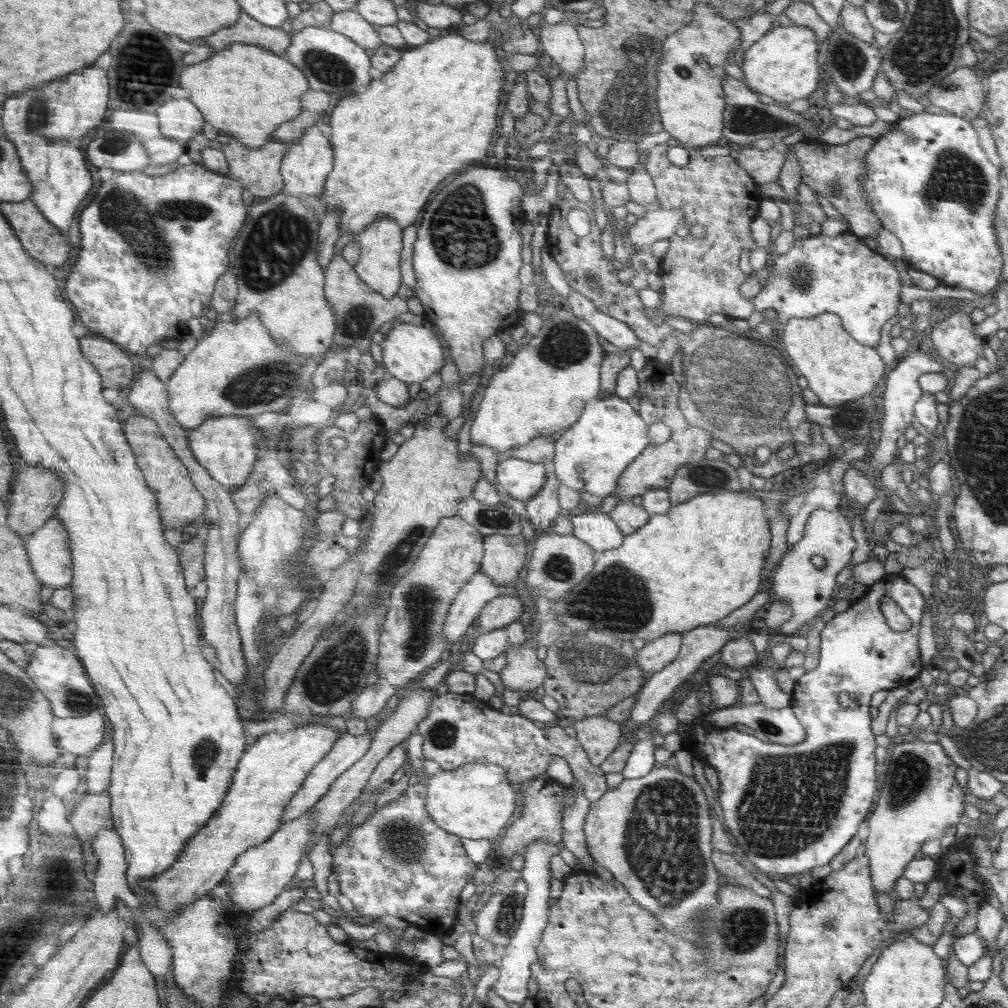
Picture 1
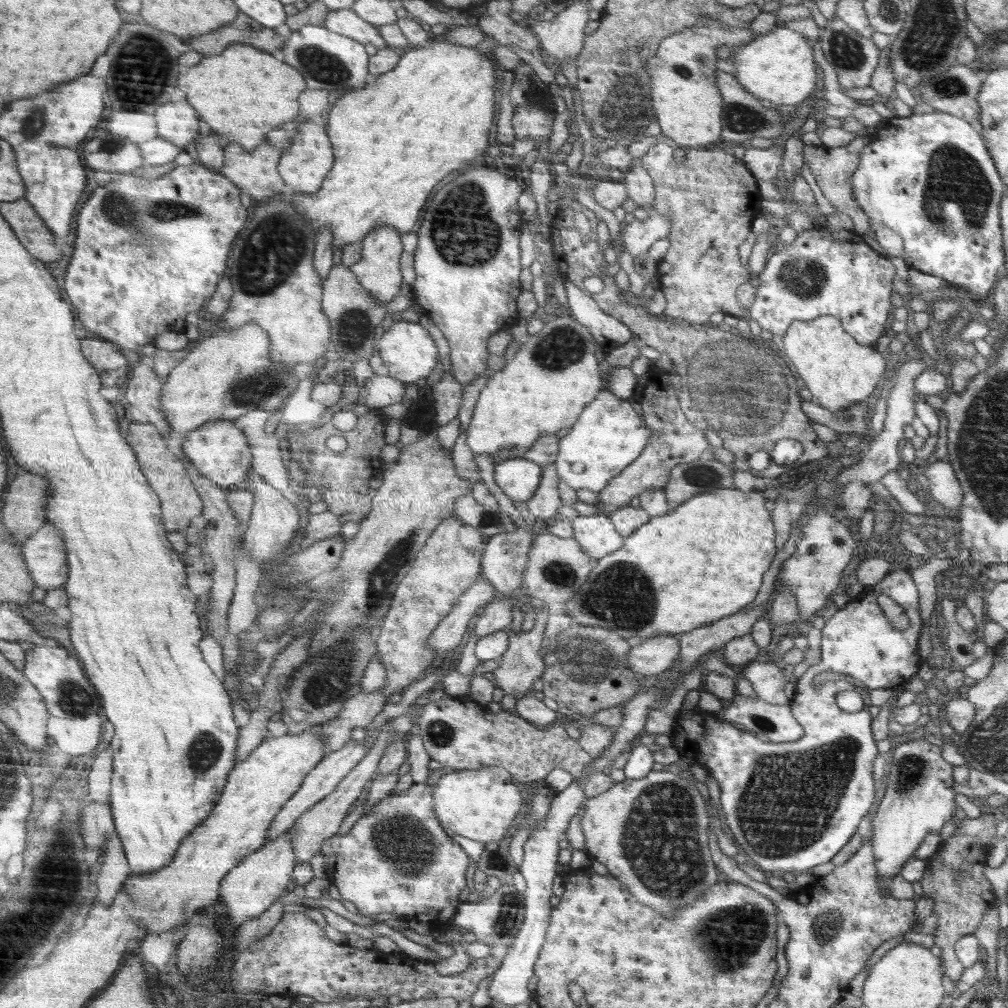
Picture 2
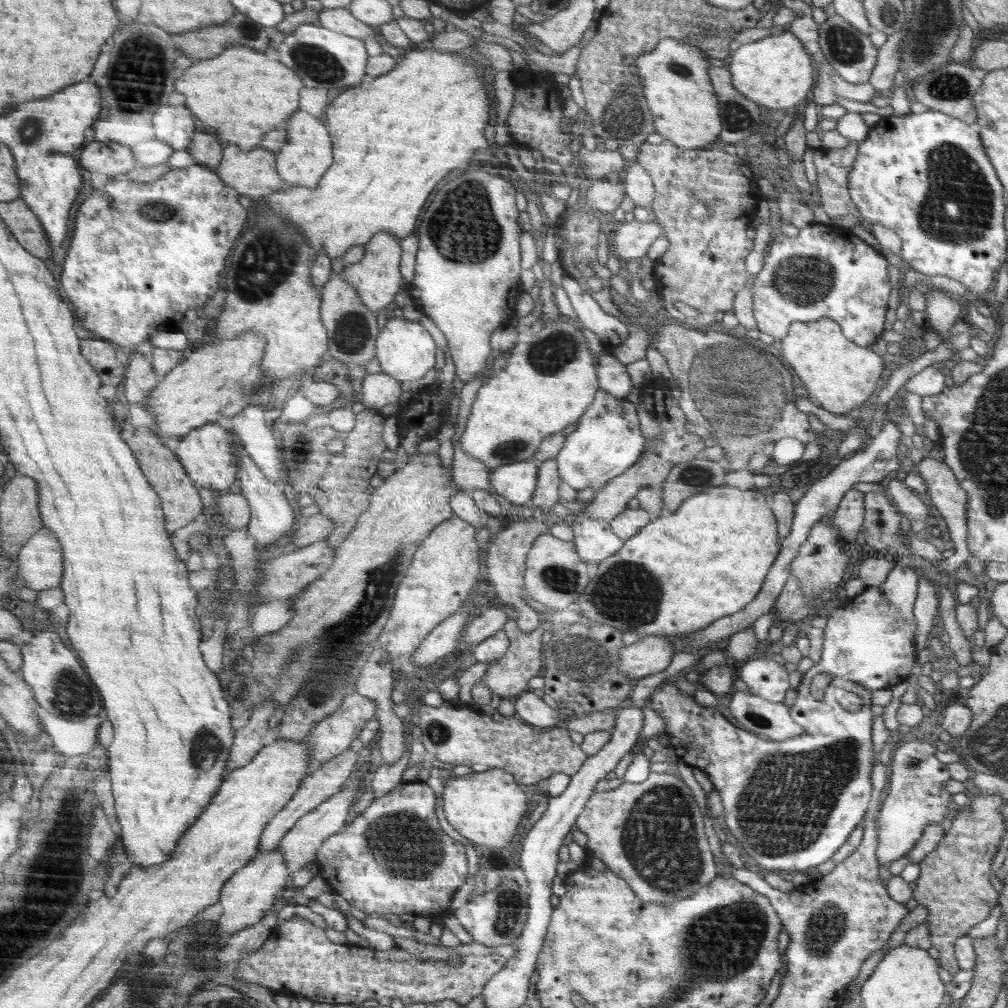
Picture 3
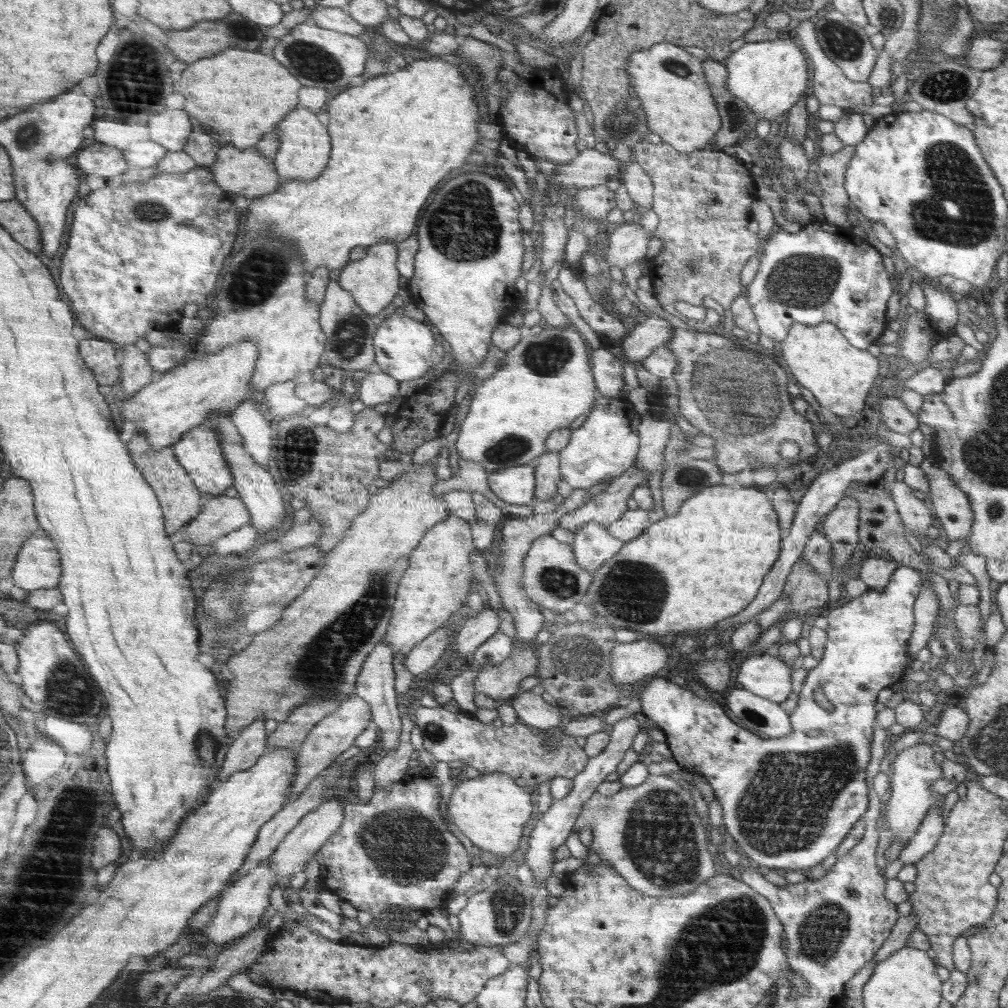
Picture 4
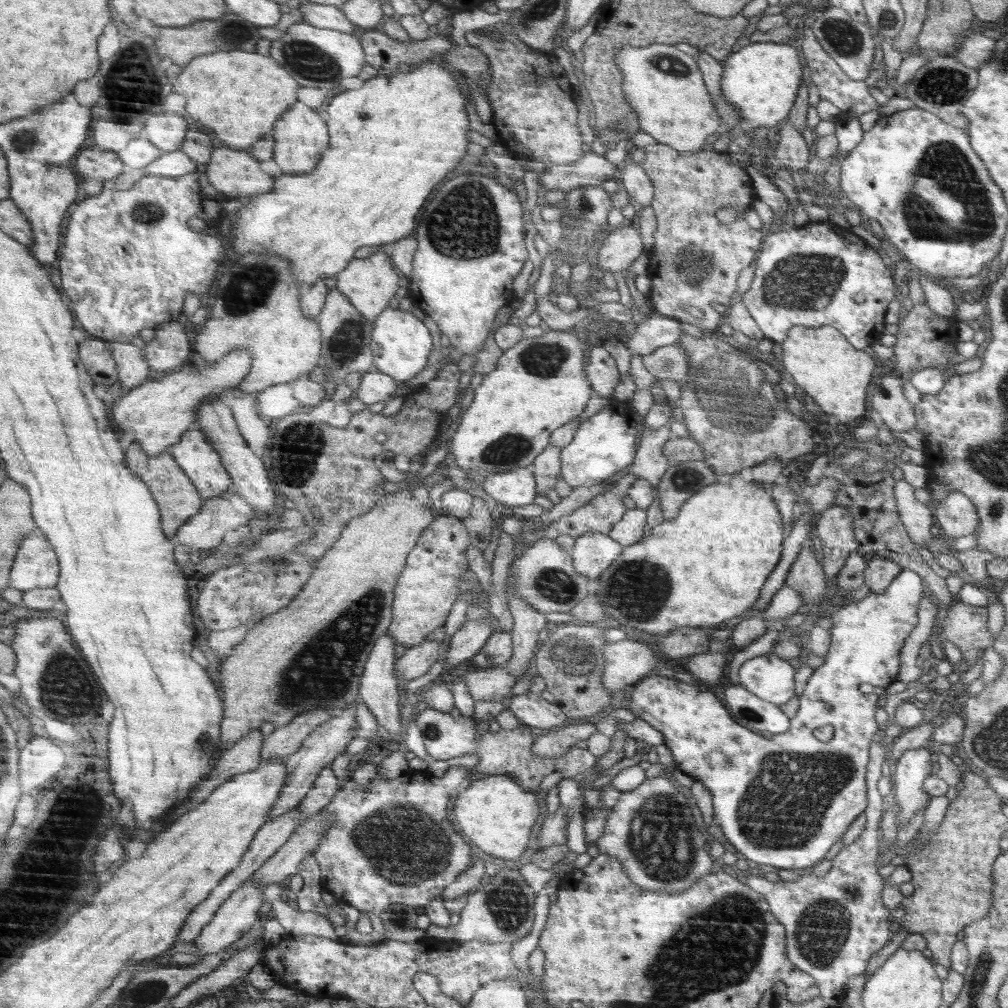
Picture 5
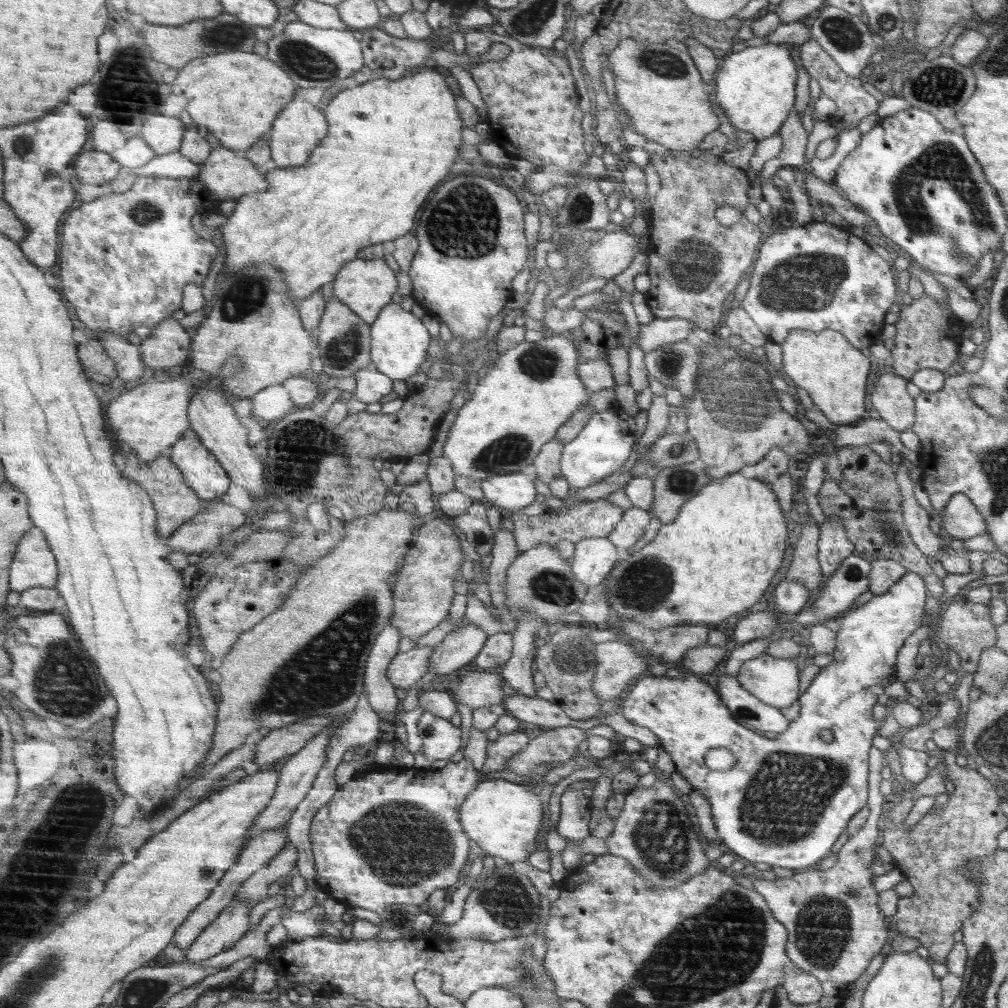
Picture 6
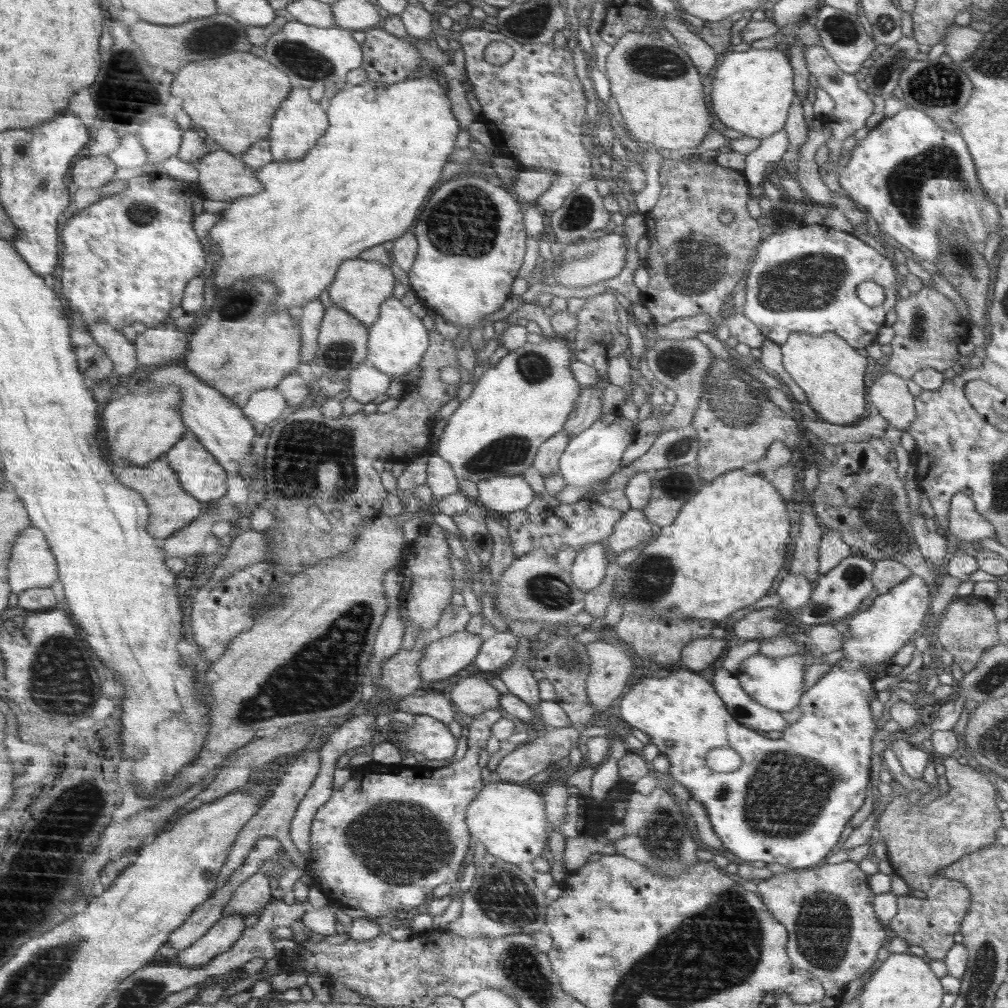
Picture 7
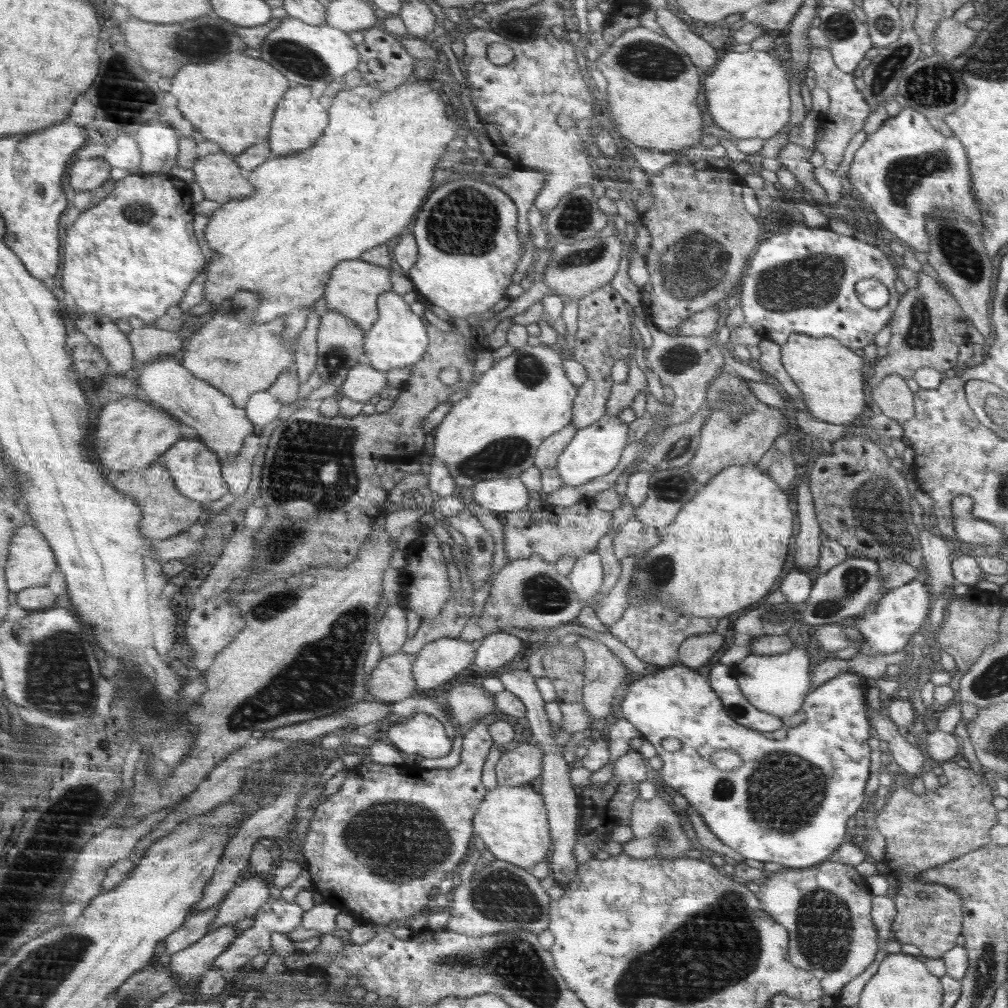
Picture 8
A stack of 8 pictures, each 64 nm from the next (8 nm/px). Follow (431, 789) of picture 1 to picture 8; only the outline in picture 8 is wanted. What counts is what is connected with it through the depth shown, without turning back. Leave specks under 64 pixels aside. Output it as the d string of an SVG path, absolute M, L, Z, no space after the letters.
M530 785L518 787L497 786L487 790L485 800L473 817L474 832L484 841L496 859L500 859L520 868L532 870L535 864L542 862L550 848L548 830L549 814L544 808L540 794L530 790Z

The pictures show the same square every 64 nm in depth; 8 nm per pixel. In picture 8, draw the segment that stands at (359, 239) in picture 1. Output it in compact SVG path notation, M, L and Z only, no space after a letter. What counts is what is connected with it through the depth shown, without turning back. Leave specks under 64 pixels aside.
M357 259L337 265L323 297L329 311L339 312L346 319L350 318L362 331L368 332L380 318L377 301L386 292L390 292L390 288L390 272L386 268Z

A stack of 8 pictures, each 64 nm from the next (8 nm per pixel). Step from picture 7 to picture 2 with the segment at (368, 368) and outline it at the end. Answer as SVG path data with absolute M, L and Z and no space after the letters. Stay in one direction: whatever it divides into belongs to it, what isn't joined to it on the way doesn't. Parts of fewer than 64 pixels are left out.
M386 373L367 378L365 387L368 392L365 405L371 410L402 403L406 398L407 384Z

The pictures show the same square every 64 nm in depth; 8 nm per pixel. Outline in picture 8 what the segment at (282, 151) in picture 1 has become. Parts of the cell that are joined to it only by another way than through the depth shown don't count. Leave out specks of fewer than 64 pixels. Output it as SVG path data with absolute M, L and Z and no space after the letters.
M221 150L206 155L194 169L196 181L208 200L229 203L256 191L256 185L248 179L249 172L241 167L235 154Z

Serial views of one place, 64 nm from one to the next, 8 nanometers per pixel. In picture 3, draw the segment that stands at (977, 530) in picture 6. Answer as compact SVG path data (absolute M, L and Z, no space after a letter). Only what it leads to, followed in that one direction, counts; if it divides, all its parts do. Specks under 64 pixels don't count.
M929 456L918 463L918 471L925 480L927 485L927 493L929 493L932 504L939 510L942 525L949 531L950 538L955 544L955 554L949 559L946 559L946 570L954 572L959 567L965 566L966 562L971 558L967 546L967 494L966 491L959 485L959 482L954 476L953 470L944 462L937 461Z

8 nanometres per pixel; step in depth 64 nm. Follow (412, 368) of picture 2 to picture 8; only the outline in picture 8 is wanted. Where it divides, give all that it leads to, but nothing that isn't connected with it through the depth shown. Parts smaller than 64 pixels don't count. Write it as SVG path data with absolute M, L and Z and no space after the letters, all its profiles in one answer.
M386 292L377 301L380 318L377 323L366 332L363 340L364 357L372 368L387 373L389 370L404 368L420 363L426 352L428 338L426 338L426 326L422 324L420 316L412 314L410 306L402 296L394 292Z

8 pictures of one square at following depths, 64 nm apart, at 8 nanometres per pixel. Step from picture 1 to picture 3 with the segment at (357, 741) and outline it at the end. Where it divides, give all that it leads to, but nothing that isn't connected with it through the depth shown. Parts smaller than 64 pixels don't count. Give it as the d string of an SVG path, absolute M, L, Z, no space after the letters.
M349 747L345 752L340 753L338 756L335 756L329 762L322 765L321 768L318 768L318 771L312 774L308 773L308 775L302 779L299 788L296 789L296 792L292 795L292 799L280 812L277 812L272 817L272 820L270 820L266 826L264 826L261 834L261 842L258 843L255 855L268 854L271 850L277 848L281 838L291 830L302 815L312 812L312 809L318 807L318 805L325 802L333 794L340 792L341 787L349 778L350 772L355 770L358 759L362 758L360 753L361 752L353 752L352 748Z

